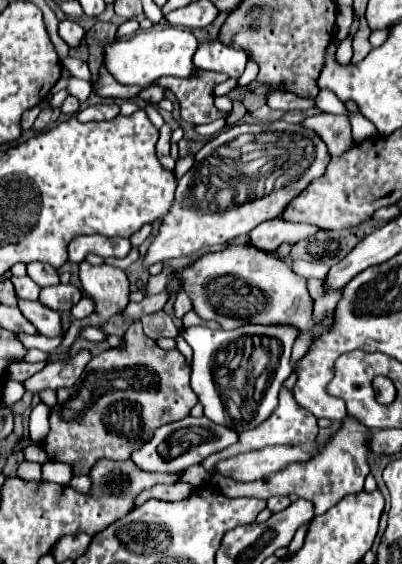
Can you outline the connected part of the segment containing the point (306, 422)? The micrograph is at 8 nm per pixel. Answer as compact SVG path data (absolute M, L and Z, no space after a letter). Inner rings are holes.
M282 388L282 390L280 390L280 404L278 404L278 408L272 412L272 416L270 416L266 422L262 422L260 426L256 426L256 428L252 428L252 430L244 430L244 432L240 434L240 442L238 442L238 444L232 444L232 446L228 446L228 448L224 448L224 450L220 450L220 452L208 456L208 458L202 462L202 466L204 466L204 470L212 476L216 462L220 462L220 460L224 460L224 458L232 458L232 456L236 456L236 454L250 452L250 450L260 450L260 448L264 448L264 446L278 446L278 444L296 446L296 444L306 444L306 442L314 442L316 436L318 436L316 418L314 418L306 408L302 408L302 406L294 400L292 390Z

